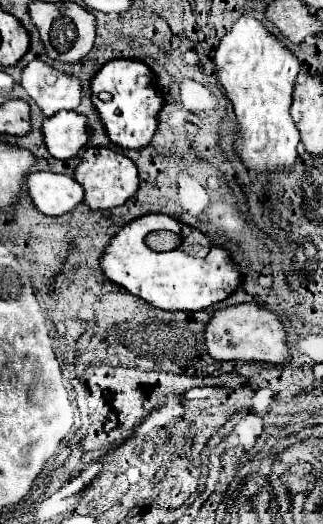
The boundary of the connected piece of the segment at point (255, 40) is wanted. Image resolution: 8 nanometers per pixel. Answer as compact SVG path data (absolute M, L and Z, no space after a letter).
M253 16L237 18L231 30L221 38L215 50L215 72L239 120L241 134L235 140L235 150L245 168L271 174L289 170L295 162L299 130L289 108L299 70L301 64L297 56Z

